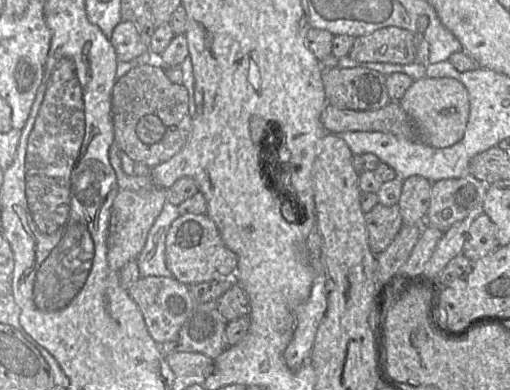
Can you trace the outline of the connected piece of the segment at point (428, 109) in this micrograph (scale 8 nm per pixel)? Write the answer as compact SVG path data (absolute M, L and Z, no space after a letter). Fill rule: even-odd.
M448 77L414 80L398 102L414 122L419 141L445 148L462 139L469 117L469 95L460 81Z

